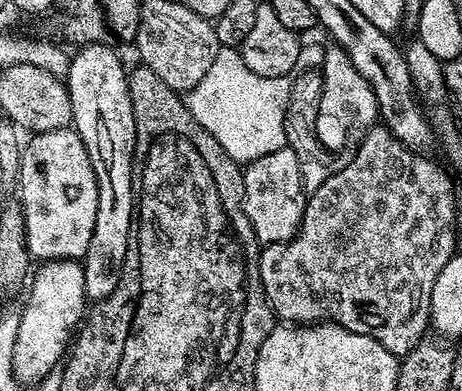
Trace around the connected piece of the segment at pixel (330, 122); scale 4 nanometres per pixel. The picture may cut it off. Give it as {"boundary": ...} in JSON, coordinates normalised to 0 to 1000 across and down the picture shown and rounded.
{"boundary":[[[716,110],[693,166],[697,197],[697,240],[693,246],[693,281],[684,302],[684,343],[693,353],[699,379],[719,394],[734,394],[747,379],[764,381],[781,368],[794,338],[820,315],[818,263],[805,220],[762,169],[762,148],[738,118]]]}

